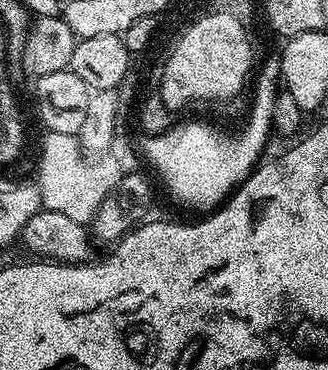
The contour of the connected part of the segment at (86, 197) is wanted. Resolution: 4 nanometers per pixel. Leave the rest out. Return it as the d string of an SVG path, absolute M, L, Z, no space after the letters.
M47 130L42 136L42 149L38 163L36 184L41 195L43 208L57 211L82 224L89 224L100 203L107 197L108 191L114 189L116 165L114 161L104 159L104 167L86 165L83 153L76 135L66 135L63 132Z

